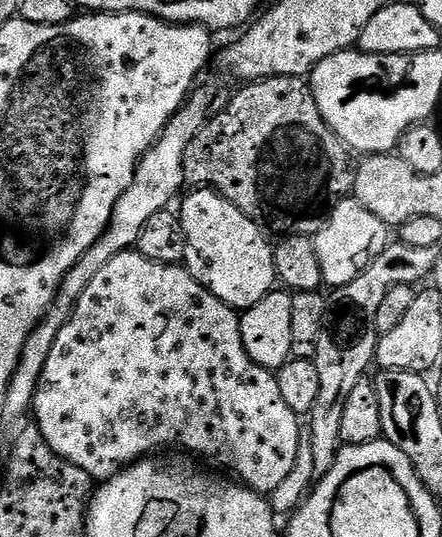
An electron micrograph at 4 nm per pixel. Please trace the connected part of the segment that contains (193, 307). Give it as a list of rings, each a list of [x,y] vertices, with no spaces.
[[[138,250],[122,251],[81,293],[81,297],[75,302],[75,309],[71,312],[71,318],[57,333],[57,341],[53,341],[53,349],[49,349],[49,361],[45,361],[44,371],[40,375],[38,391],[35,394],[33,404],[34,422],[39,432],[45,437],[45,441],[61,458],[67,462],[85,469],[91,475],[92,480],[106,481],[118,475],[125,467],[150,456],[158,447],[184,447],[195,455],[204,455],[223,467],[228,467],[235,476],[253,491],[267,497],[271,492],[293,473],[295,462],[299,456],[301,440],[299,440],[300,416],[295,414],[289,405],[285,405],[285,397],[281,397],[279,380],[267,368],[257,365],[249,357],[249,353],[243,344],[241,337],[240,312],[235,308],[225,305],[207,287],[203,286],[186,266],[158,263],[149,257],[140,255]]]

